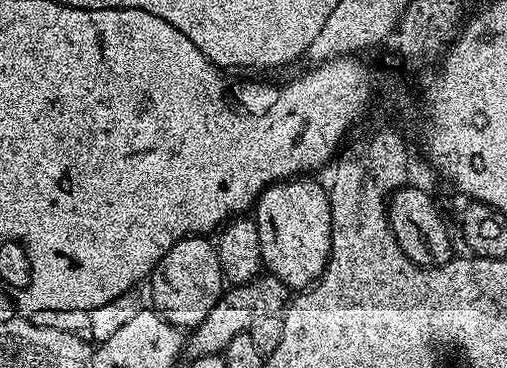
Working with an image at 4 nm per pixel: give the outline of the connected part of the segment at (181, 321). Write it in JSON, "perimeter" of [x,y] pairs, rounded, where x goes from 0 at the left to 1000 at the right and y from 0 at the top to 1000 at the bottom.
{"perimeter":[[[387,639],[345,655],[341,671],[325,682],[294,755],[296,826],[306,848],[318,853],[335,883],[363,899],[377,899],[393,886],[444,793],[430,674],[418,658],[414,666],[408,652],[406,641]]]}

